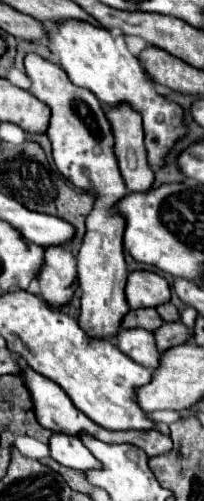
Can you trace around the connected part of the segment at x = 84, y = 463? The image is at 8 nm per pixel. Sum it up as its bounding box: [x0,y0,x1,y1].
[48,433,98,471]

